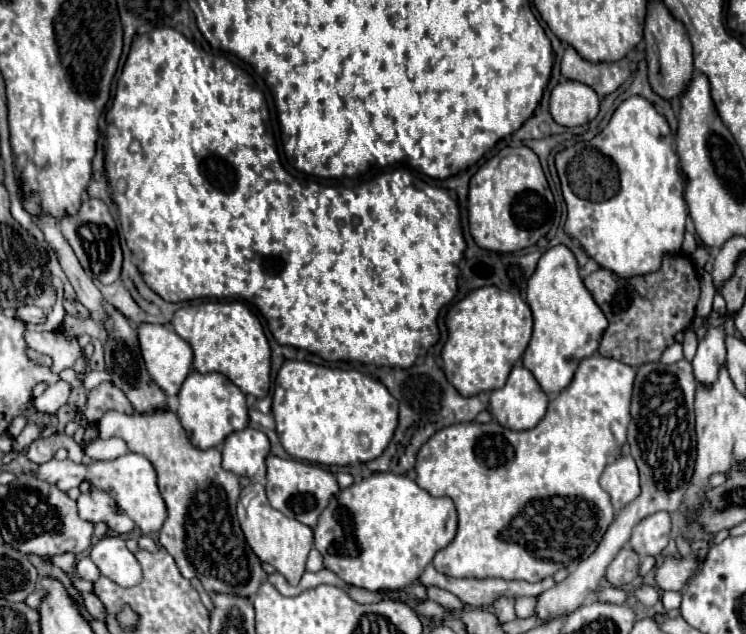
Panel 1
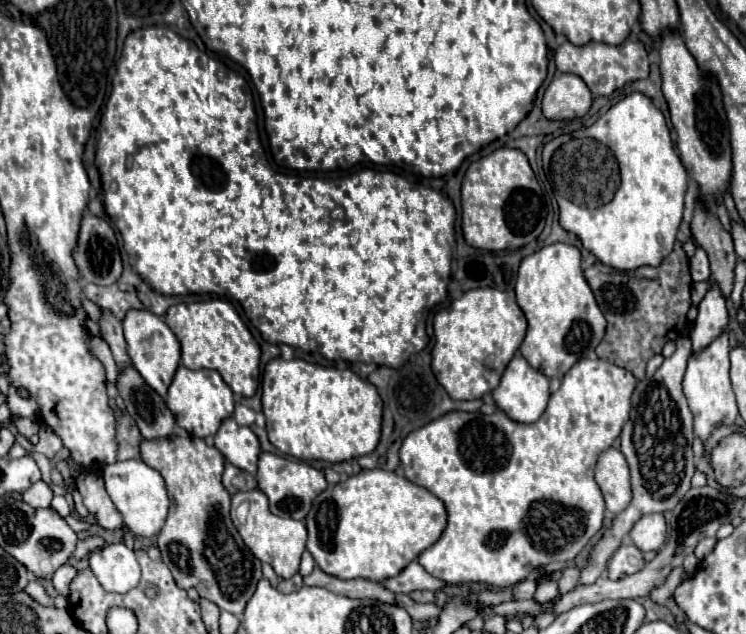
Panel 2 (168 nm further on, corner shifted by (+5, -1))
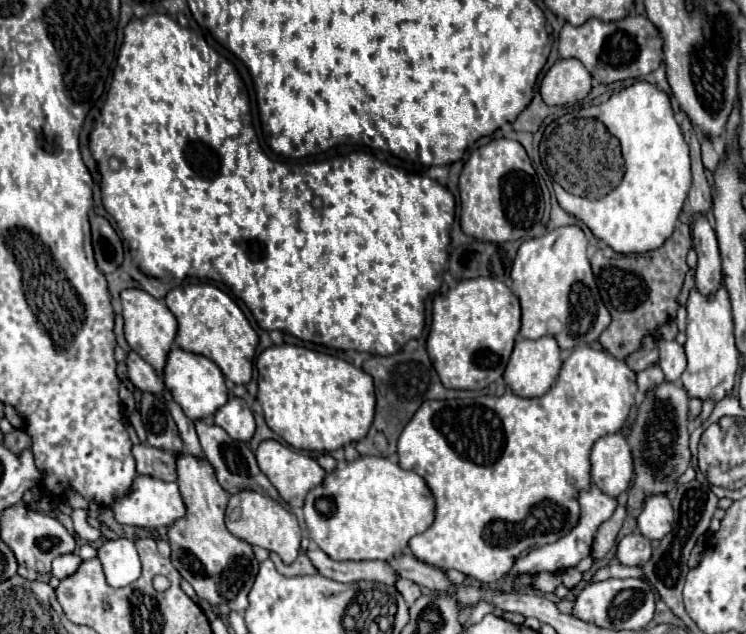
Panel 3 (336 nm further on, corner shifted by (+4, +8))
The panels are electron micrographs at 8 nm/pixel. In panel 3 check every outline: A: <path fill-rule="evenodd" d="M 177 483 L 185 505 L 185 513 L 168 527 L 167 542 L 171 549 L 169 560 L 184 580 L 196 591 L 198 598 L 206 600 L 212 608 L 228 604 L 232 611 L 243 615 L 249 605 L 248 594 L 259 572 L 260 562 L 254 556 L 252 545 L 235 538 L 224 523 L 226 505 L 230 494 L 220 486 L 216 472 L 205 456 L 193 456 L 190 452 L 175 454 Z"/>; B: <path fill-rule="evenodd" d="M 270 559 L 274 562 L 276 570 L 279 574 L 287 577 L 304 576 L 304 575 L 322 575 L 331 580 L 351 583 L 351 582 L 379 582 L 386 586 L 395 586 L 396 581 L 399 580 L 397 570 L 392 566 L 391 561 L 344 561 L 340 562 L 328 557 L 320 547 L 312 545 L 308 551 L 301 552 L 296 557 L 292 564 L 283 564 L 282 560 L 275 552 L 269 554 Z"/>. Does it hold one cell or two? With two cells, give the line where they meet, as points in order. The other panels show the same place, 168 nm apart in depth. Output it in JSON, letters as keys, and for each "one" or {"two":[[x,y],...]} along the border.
{"A":"one","B":{"two":[[303,552],[312,563],[319,574]]}}

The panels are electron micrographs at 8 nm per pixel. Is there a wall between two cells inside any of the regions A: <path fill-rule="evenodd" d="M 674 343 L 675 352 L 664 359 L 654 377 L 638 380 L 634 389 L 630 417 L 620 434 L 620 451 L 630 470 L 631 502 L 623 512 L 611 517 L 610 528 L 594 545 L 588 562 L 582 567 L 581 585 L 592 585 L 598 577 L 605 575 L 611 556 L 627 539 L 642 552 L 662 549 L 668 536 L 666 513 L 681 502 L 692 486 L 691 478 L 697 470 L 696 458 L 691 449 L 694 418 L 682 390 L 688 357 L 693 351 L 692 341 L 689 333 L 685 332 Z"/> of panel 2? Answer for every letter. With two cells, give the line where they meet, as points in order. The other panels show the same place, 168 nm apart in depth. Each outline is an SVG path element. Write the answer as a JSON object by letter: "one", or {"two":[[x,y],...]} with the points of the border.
{"A":{"two":[[665,514],[658,511],[644,514],[631,527],[626,536],[627,538]]}}

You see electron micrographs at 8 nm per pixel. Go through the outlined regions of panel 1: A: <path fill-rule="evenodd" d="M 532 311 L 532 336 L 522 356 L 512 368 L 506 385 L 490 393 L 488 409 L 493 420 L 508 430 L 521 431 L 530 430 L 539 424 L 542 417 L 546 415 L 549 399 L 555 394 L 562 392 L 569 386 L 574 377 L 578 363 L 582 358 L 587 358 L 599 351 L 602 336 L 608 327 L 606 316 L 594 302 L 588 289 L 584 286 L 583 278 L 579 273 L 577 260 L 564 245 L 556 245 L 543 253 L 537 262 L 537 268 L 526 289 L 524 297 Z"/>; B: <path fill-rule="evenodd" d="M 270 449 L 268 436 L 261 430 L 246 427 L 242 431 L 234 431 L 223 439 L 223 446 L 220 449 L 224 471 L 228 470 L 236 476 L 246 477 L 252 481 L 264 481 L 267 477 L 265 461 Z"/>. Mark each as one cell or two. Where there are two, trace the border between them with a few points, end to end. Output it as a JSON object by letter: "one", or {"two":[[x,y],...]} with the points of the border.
{"A":{"two":[[521,361],[533,375],[539,387],[550,396]]},"B":"one"}

